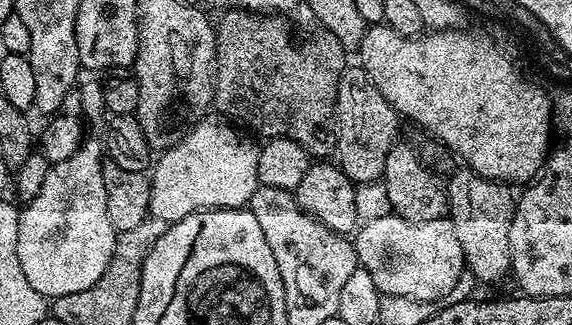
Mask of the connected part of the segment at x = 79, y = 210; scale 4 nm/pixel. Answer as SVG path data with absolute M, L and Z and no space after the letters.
M91 139L84 140L69 159L54 162L48 168L41 191L22 206L17 227L17 259L21 259L21 271L25 271L25 279L29 279L33 291L43 293L46 285L60 285L58 288L63 291L88 289L105 275L117 234L109 223L109 211L105 211L105 183L101 183L104 160L104 146Z

